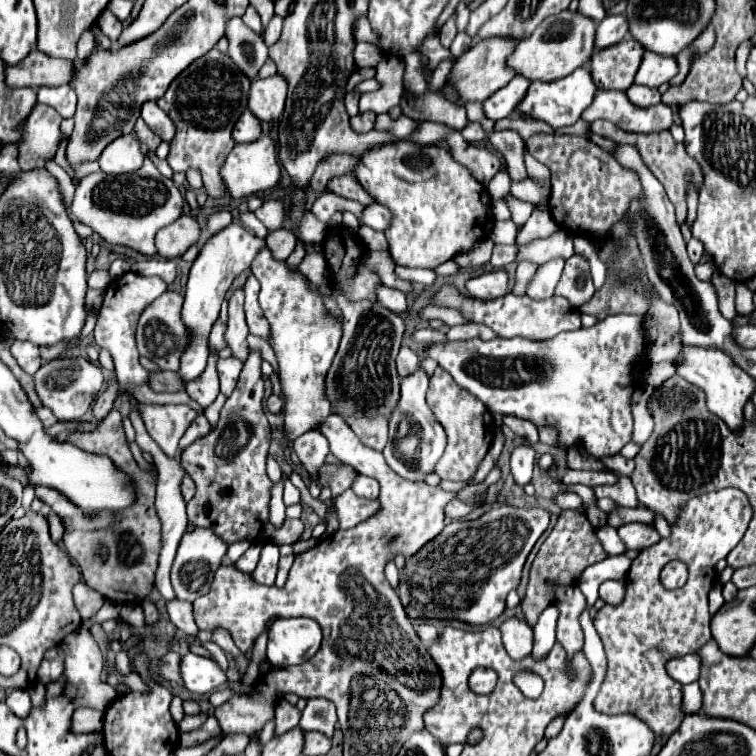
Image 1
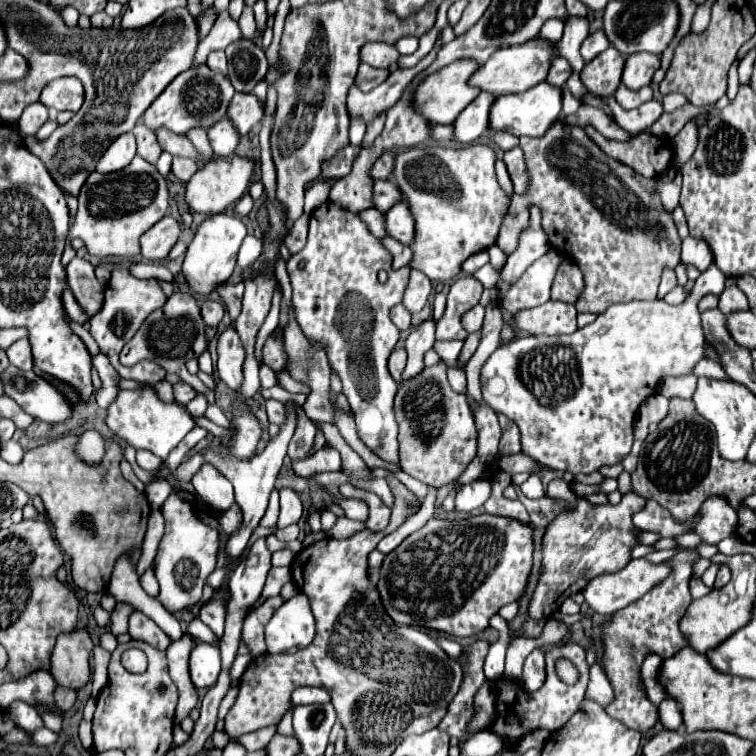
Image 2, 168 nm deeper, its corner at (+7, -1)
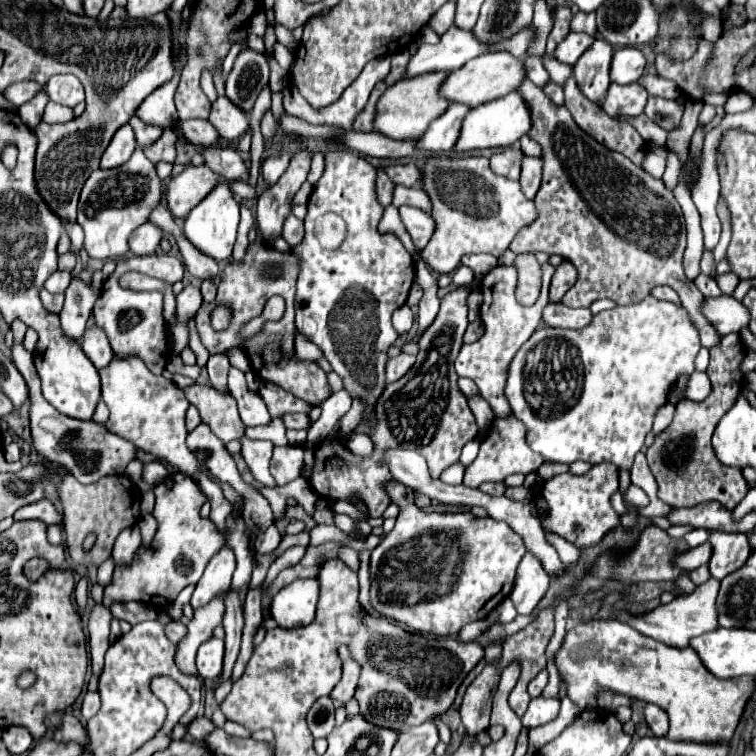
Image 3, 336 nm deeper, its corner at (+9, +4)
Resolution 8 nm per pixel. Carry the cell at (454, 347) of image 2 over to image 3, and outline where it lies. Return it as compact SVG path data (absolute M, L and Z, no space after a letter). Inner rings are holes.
M497 265L493 267L479 283L479 289L483 293L483 305L481 305L481 321L485 325L485 333L479 341L471 345L463 345L459 351L459 357L455 361L455 369L459 377L469 377L477 383L481 395L487 399L491 409L495 411L495 417L509 417L509 401L505 397L505 381L507 381L507 369L509 361L515 357L517 349L533 335L533 331L541 323L543 307L549 303L549 283L555 273L553 265L543 265L543 289L539 295L539 301L533 307L517 305L515 299L515 281L517 281L517 269L511 265Z

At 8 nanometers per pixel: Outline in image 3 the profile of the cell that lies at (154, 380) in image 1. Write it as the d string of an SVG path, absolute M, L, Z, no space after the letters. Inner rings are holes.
M193 385L185 389L185 395L189 403L197 407L201 421L209 425L223 443L245 435L245 425L239 417L237 403L229 393L221 393L211 385Z

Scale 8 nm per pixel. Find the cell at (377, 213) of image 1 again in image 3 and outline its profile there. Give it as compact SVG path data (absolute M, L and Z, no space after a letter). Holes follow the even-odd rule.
M399 207L399 213L401 213L401 219L413 239L413 243L417 245L417 249L423 249L431 235L433 235L433 217L421 209L415 209L415 207Z

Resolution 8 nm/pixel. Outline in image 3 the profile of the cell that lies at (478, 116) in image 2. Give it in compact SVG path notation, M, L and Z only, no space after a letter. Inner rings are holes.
M451 103L447 107L447 111L437 117L427 131L415 141L415 149L419 151L429 151L429 153L445 153L451 151L457 137L459 137L459 129L461 129L461 121L463 117L469 113L469 107L465 109L465 105L455 105Z

